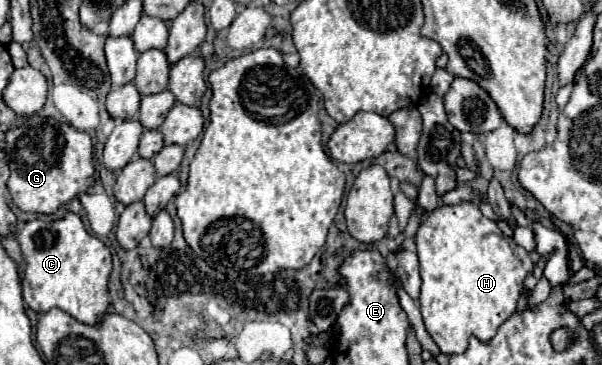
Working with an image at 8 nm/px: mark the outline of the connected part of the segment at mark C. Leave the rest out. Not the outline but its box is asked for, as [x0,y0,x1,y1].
[19,211,113,325]

